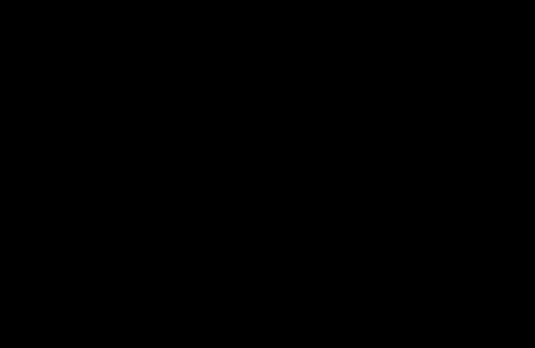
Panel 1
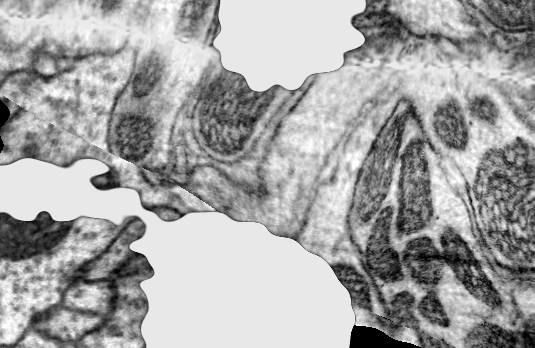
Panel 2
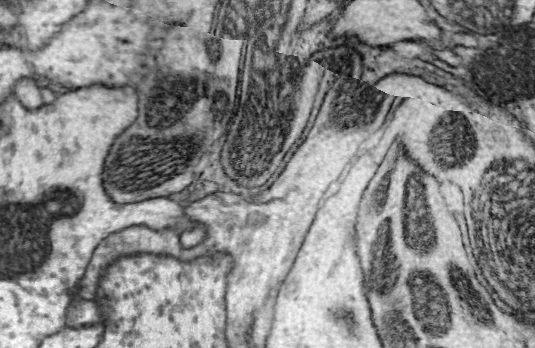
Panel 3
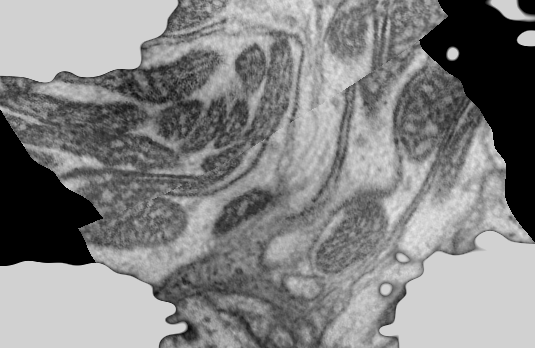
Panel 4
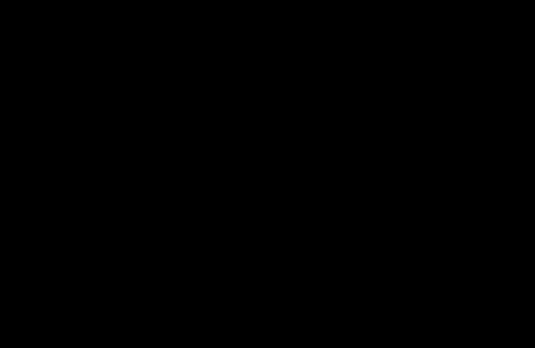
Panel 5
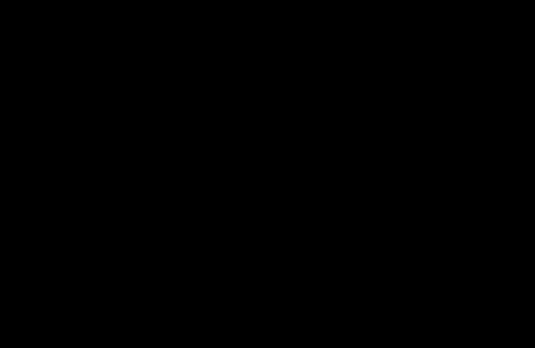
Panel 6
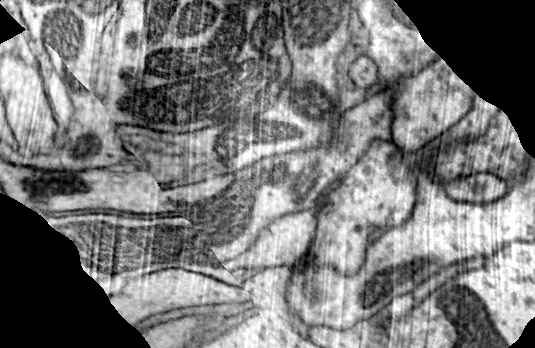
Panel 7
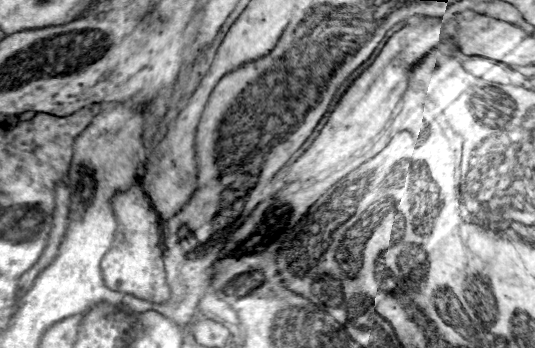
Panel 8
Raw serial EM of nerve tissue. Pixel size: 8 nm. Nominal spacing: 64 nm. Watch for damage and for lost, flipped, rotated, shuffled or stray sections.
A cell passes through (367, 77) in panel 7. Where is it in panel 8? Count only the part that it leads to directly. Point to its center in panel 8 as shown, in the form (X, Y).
(212, 335)

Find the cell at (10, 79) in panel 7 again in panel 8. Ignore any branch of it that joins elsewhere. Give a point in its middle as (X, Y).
(482, 37)

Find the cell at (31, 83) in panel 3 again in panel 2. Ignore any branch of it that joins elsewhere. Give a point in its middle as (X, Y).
(46, 67)

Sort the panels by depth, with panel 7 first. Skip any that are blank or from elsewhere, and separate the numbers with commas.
7, 8, 4, 2, 3

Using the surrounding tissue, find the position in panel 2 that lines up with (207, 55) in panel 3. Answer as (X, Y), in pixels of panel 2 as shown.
(175, 17)

